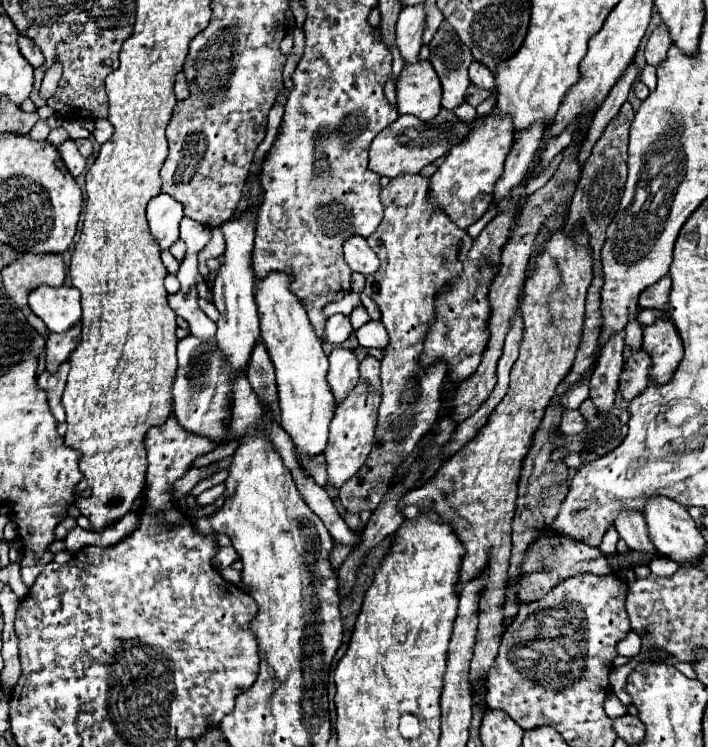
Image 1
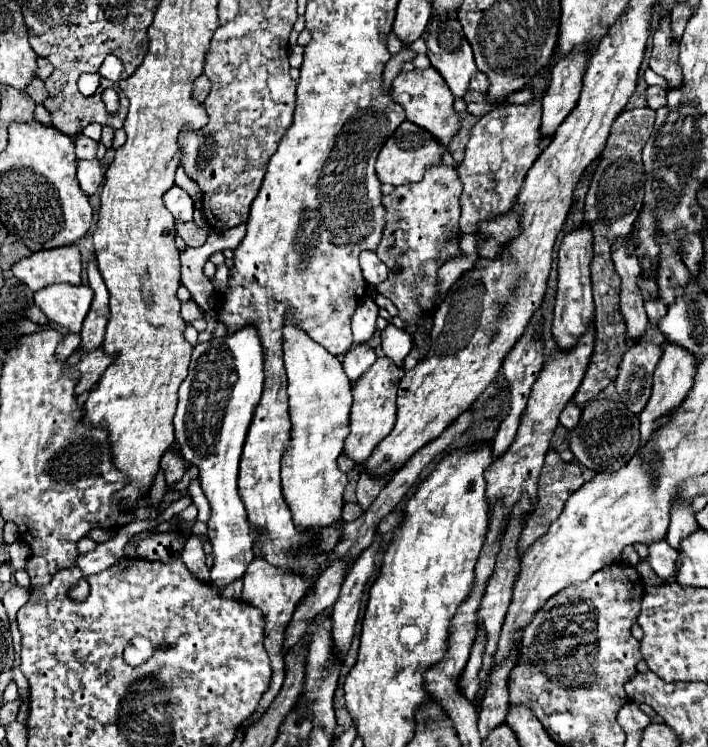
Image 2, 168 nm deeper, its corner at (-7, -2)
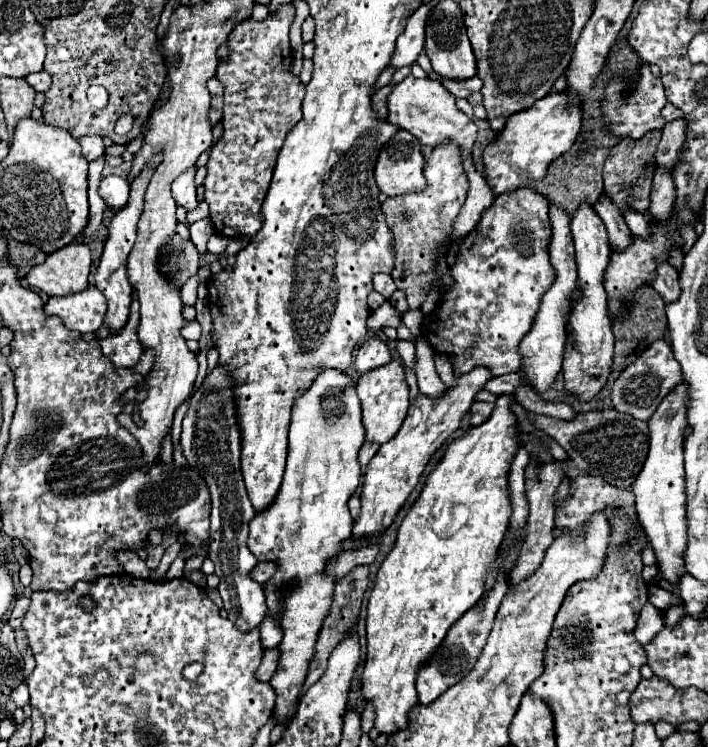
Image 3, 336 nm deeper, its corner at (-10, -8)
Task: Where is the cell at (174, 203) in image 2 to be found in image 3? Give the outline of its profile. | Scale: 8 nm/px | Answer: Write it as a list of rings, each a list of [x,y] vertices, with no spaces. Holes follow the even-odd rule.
[[[190,167],[190,169],[184,171],[180,177],[176,177],[174,183],[172,183],[174,201],[176,201],[176,205],[184,207],[186,211],[192,211],[192,209],[198,205],[194,175],[196,175],[196,167]]]

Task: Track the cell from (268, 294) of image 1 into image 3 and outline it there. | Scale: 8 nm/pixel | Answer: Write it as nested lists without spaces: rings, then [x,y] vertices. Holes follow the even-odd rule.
[[[322,369],[318,377],[312,381],[312,385],[294,399],[292,407],[292,421],[288,427],[288,463],[282,479],[282,487],[274,499],[274,503],[258,513],[250,521],[250,535],[248,535],[248,547],[256,555],[258,561],[278,561],[278,571],[274,577],[264,585],[264,593],[268,599],[270,611],[282,611],[280,627],[284,631],[284,639],[278,645],[280,649],[280,661],[274,677],[270,679],[270,685],[276,691],[276,719],[286,721],[294,709],[296,699],[302,689],[302,683],[306,679],[308,661],[314,657],[314,643],[318,637],[318,631],[322,627],[324,617],[328,615],[330,601],[332,601],[332,587],[334,579],[324,575],[324,567],[330,559],[334,559],[342,549],[340,543],[352,535],[352,517],[348,511],[348,499],[356,491],[360,483],[360,465],[358,465],[358,451],[364,443],[364,427],[362,427],[362,415],[360,415],[360,401],[356,395],[356,381],[338,369]],[[288,583],[298,583],[290,591],[284,593],[284,603],[278,605],[278,597],[274,595],[276,587],[284,587]]]

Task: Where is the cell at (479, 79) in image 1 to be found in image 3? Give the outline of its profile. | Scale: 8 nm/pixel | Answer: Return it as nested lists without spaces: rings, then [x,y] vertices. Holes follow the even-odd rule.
[[[432,71],[430,77],[442,81],[444,87],[446,87],[454,97],[464,97],[464,99],[468,99],[472,93],[478,93],[478,91],[482,89],[482,79],[480,79],[480,77],[472,77],[472,79],[466,79],[466,81],[448,81],[448,79],[440,79],[440,75],[436,75],[434,71]]]

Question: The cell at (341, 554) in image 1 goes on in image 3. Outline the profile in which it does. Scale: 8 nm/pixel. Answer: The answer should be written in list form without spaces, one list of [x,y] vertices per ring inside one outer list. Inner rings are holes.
[[[270,649],[270,651],[264,651],[264,659],[258,667],[258,679],[260,681],[270,681],[270,677],[274,675],[276,667],[278,667],[278,659],[280,659],[280,649]]]

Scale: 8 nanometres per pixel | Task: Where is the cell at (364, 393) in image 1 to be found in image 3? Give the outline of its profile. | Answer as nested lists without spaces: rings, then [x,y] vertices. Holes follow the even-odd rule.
[[[392,359],[388,365],[382,365],[366,375],[360,375],[356,389],[358,389],[360,403],[362,403],[362,423],[366,429],[366,441],[378,443],[378,445],[390,441],[398,433],[398,429],[406,417],[408,405],[410,405],[408,383],[406,383],[400,361]]]

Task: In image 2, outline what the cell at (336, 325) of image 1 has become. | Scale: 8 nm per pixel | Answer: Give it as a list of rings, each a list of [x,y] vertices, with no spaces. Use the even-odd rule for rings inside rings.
[[[363,297],[363,301],[359,303],[355,315],[353,315],[353,339],[355,345],[365,343],[367,339],[371,339],[371,335],[375,333],[375,323],[379,317],[379,307],[371,297]]]

